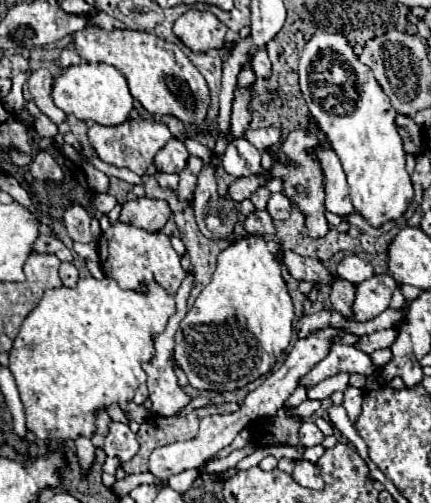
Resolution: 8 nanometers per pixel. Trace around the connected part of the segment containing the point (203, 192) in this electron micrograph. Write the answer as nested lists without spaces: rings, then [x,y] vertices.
[[[218,156],[212,158],[210,164],[204,164],[198,176],[198,188],[194,194],[194,216],[200,232],[216,242],[222,242],[228,234],[234,232],[234,224],[238,220],[238,210],[234,200],[220,198],[216,192],[214,170],[218,168]]]

